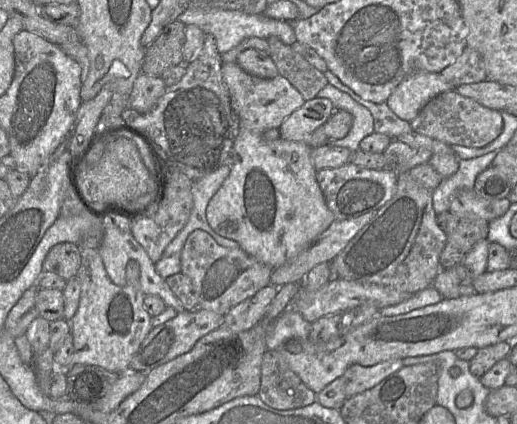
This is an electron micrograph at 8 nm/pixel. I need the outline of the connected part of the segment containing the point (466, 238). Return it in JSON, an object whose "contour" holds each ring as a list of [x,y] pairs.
{"contour":[[[449,210],[436,215],[439,227],[446,234],[439,264],[448,269],[459,264],[470,249],[488,236],[488,222],[478,217],[459,217]]]}

